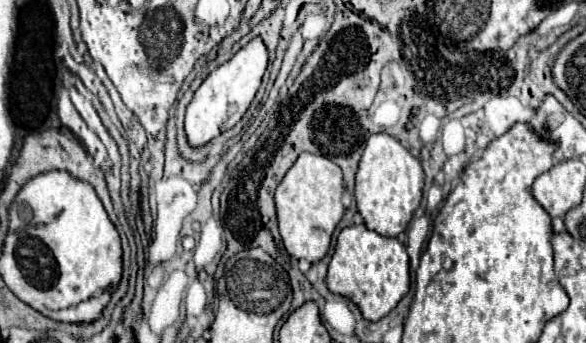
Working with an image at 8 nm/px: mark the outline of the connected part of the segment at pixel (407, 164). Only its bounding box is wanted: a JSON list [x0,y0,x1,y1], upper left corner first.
[355,134,425,236]

